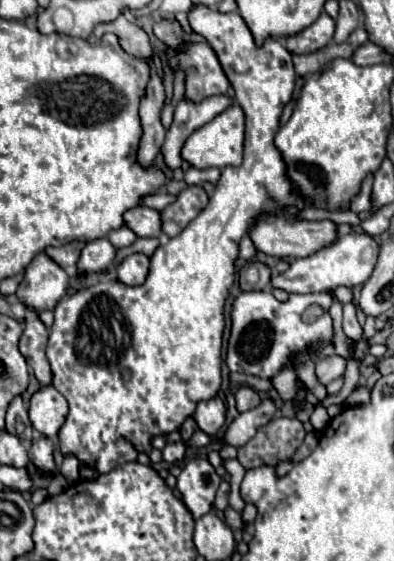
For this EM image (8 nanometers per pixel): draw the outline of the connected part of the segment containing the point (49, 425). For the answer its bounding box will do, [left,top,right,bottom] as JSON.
[29,387,67,439]

